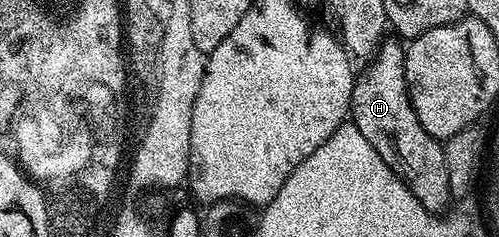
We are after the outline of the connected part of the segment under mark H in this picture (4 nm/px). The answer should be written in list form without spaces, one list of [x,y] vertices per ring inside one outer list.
[[[384,39],[374,56],[366,61],[364,68],[367,69],[355,77],[349,120],[357,126],[357,130],[361,130],[361,134],[365,134],[369,146],[373,146],[373,150],[377,150],[377,154],[381,154],[388,166],[403,179],[404,186],[411,191],[413,198],[417,198],[417,202],[421,202],[421,206],[430,212],[439,214],[453,200],[444,145],[433,139],[425,126],[421,126],[417,110],[413,110],[405,78],[406,57],[404,45],[398,39]]]

